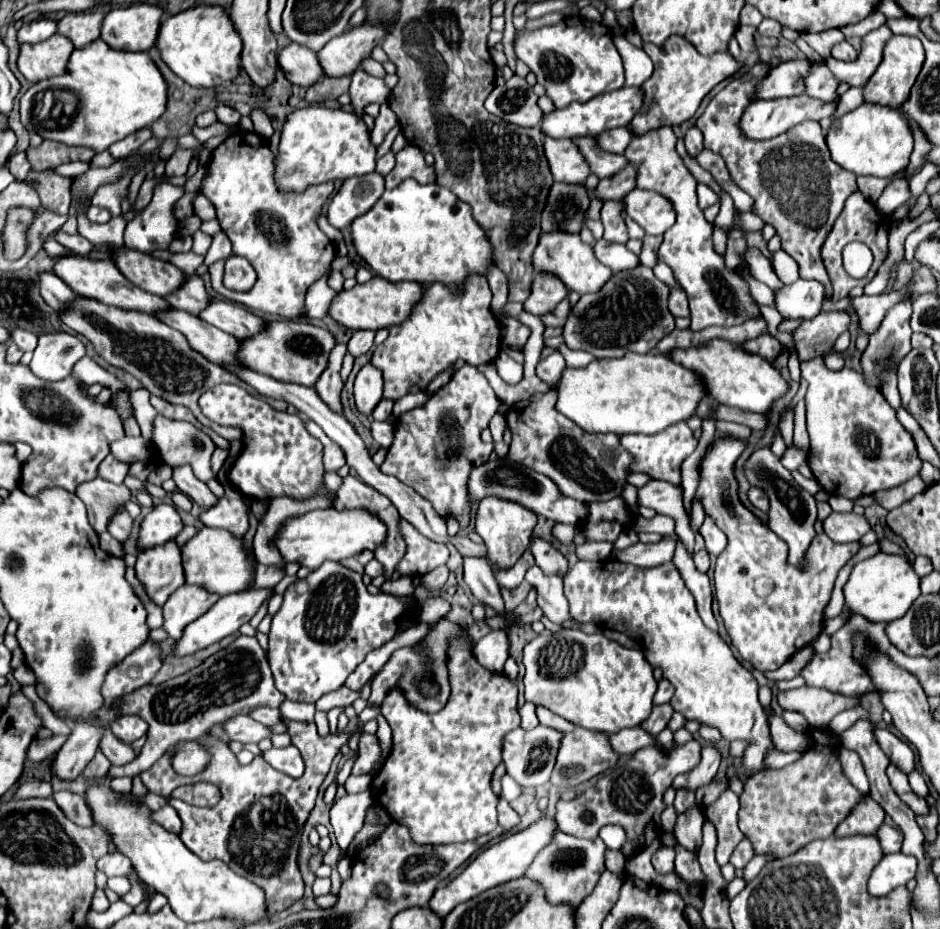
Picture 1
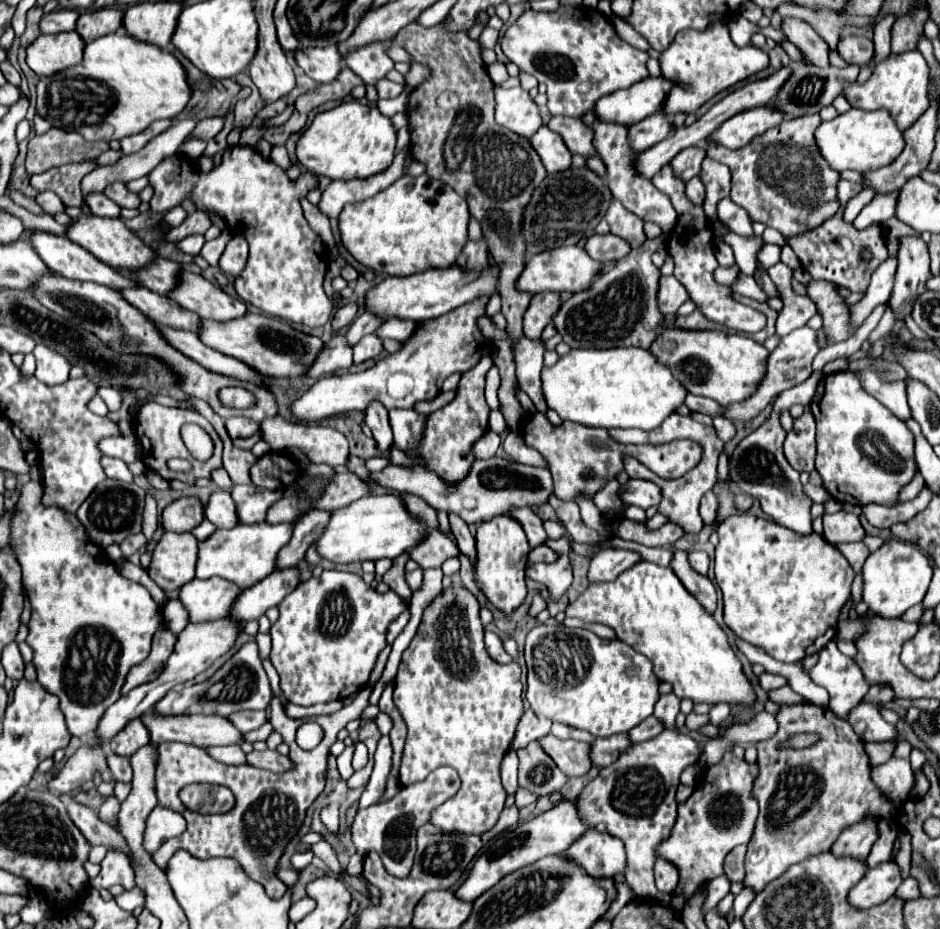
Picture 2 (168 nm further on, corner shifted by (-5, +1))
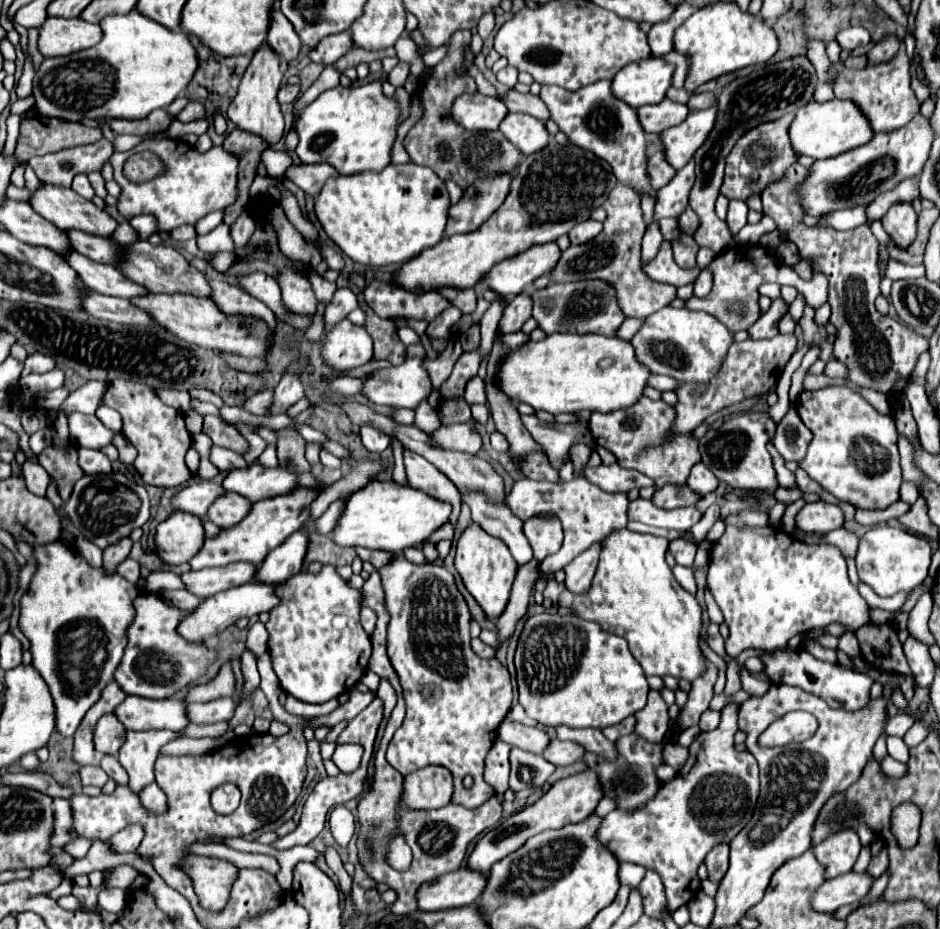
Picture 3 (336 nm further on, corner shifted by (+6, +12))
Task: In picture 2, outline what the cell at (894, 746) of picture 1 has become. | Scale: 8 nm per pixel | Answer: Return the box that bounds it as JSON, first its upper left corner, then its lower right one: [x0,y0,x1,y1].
[849,703,899,743]

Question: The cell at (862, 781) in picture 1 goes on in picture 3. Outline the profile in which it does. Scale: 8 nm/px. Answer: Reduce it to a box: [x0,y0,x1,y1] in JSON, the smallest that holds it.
[888,736,908,762]

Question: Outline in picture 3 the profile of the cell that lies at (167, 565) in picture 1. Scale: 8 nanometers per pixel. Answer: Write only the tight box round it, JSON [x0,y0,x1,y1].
[156,512,204,566]

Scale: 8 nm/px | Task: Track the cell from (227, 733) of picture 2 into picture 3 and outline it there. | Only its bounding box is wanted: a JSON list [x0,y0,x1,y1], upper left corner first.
[114,696,188,730]

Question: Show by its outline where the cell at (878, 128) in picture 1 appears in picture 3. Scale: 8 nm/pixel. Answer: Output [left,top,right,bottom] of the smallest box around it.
[788,98,874,160]

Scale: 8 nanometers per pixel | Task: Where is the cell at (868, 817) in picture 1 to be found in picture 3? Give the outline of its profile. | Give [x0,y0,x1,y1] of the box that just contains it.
[814,830,860,878]

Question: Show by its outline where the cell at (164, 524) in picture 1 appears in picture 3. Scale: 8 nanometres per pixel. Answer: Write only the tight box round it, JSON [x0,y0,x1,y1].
[172,480,224,518]

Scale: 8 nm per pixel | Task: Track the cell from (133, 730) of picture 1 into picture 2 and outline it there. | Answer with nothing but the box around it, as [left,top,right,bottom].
[111,719,149,755]

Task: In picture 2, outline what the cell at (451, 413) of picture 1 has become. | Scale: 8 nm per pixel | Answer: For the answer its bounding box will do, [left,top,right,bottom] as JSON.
[407,357,493,485]

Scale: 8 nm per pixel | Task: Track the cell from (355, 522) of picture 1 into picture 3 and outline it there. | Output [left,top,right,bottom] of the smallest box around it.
[334,480,452,554]

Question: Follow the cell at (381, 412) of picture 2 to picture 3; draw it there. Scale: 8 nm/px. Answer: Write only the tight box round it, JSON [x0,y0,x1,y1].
[360,426,390,452]

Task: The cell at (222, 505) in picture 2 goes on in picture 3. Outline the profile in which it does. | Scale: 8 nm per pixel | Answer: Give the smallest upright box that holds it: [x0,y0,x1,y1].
[208,494,250,530]

